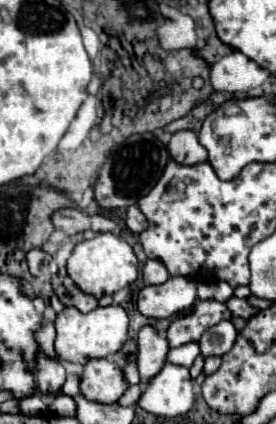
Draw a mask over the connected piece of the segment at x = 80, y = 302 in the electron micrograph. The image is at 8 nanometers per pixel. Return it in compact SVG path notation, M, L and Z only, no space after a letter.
M74 283L58 287L58 289L56 289L56 295L58 295L58 299L60 299L66 307L72 305L72 307L80 309L82 313L88 313L90 309L96 309L96 307L98 307L98 301L96 301L92 295L80 291Z

